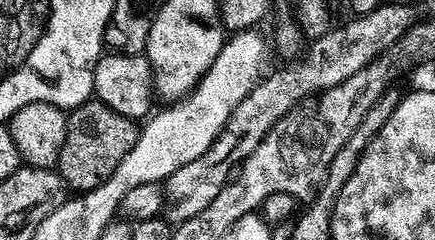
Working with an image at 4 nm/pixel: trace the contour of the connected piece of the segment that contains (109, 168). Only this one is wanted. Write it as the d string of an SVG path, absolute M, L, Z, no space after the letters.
M97 100L85 102L69 111L64 144L60 148L56 167L62 181L74 192L85 192L100 186L116 172L124 156L128 156L136 144L139 129L135 119L120 116L120 112L112 112L112 108Z

